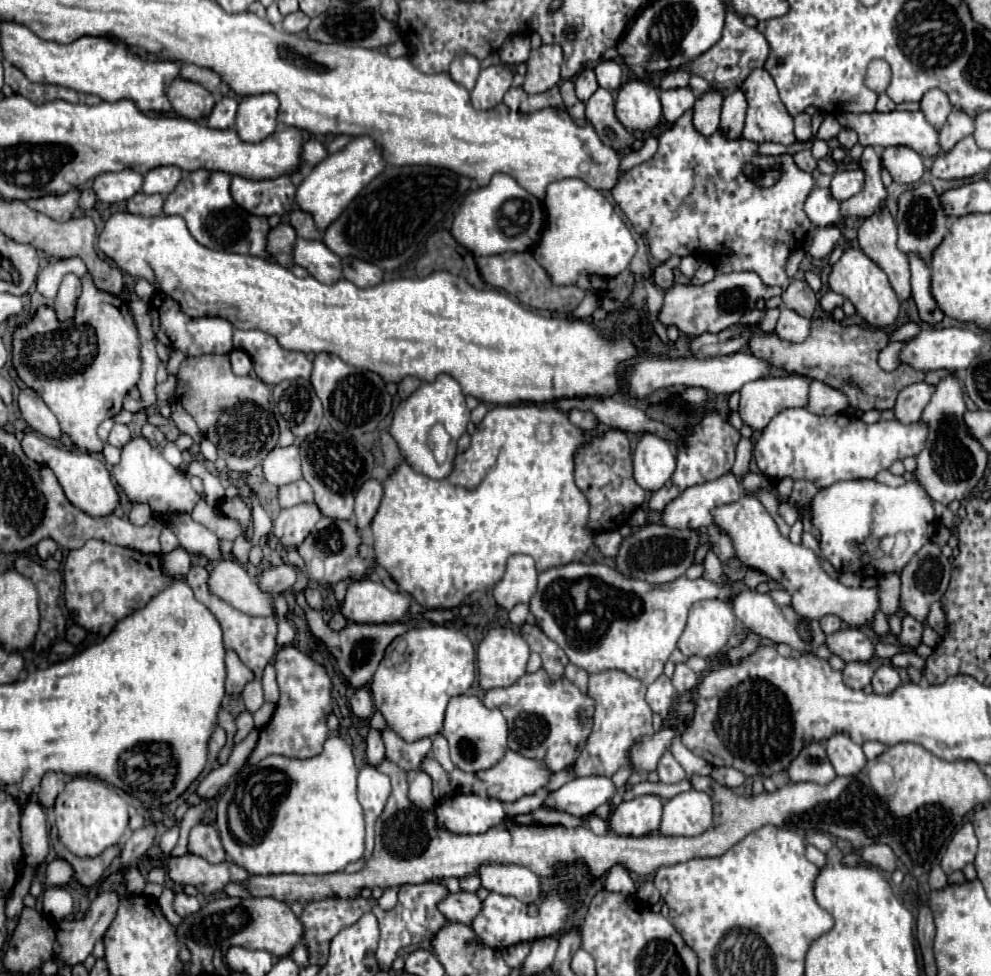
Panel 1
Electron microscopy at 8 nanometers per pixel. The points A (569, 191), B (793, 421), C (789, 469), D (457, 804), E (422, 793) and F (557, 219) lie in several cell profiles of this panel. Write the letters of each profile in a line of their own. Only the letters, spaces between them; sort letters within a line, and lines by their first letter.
A F
B C
D
E

